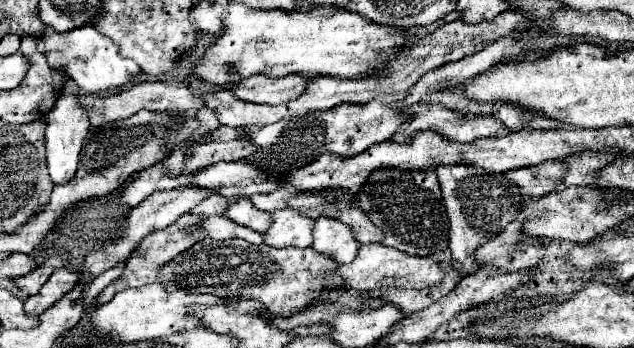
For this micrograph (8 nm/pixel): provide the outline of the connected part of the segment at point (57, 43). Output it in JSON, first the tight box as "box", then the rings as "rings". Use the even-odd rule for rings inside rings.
{"box":[43,25,141,93],"rings":[[[83,25],[77,29],[71,29],[69,33],[57,33],[53,29],[45,29],[43,33],[43,43],[45,43],[45,57],[51,69],[65,73],[71,77],[81,91],[85,93],[99,93],[105,89],[121,87],[133,79],[141,71],[133,59],[123,59],[117,53],[117,45],[109,41],[109,37],[97,33],[93,25]]]}

